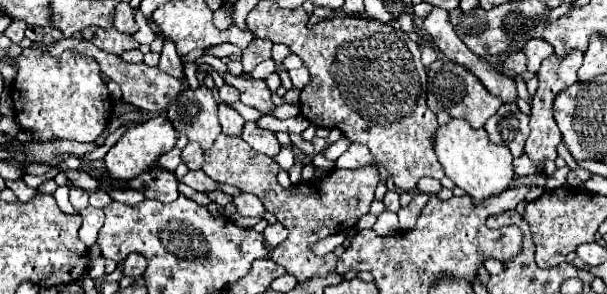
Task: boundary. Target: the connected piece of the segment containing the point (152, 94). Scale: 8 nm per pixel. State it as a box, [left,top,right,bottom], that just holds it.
[32,38,182,112]

